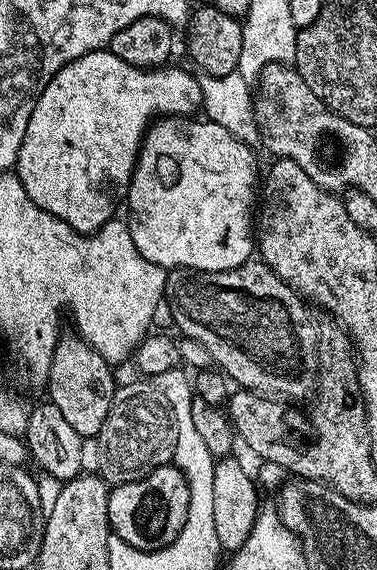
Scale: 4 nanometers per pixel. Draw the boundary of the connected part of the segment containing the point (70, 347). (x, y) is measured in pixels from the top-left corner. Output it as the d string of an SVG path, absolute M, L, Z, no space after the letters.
M64 334L53 349L51 368L45 380L49 402L61 409L65 421L84 437L98 436L105 417L109 417L109 405L115 396L117 380L112 364L100 348L90 347L78 334Z

